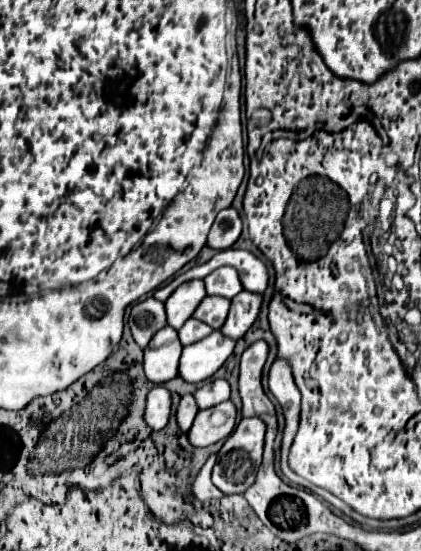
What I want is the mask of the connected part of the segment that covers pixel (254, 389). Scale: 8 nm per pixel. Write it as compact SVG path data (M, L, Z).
M259 340L251 344L241 356L239 392L243 398L243 416L259 416L267 428L277 428L277 414L273 402L263 392L261 376L269 356L269 344Z

